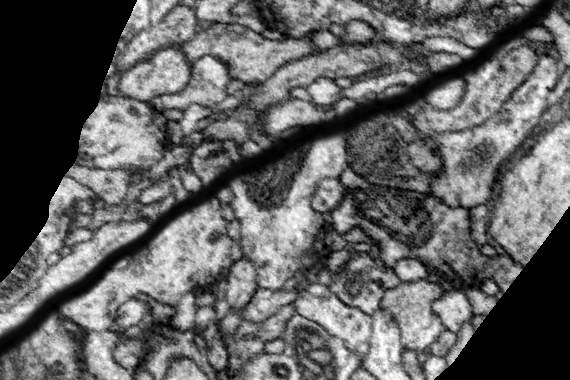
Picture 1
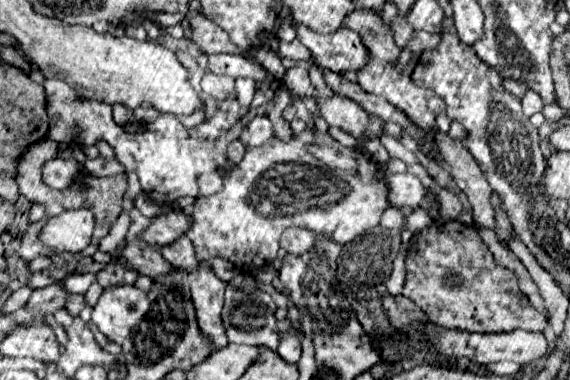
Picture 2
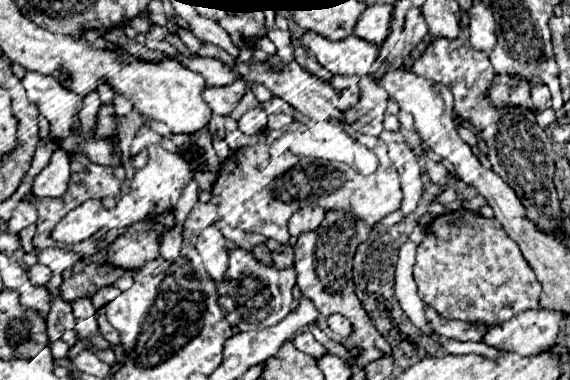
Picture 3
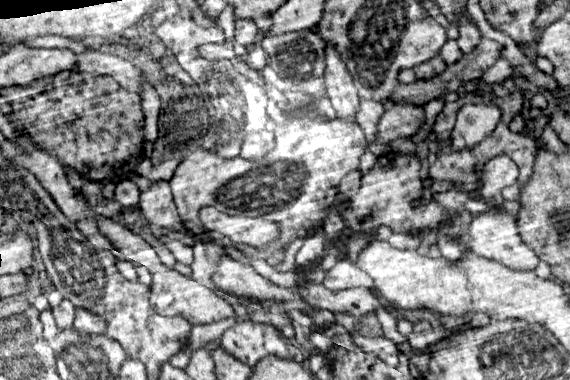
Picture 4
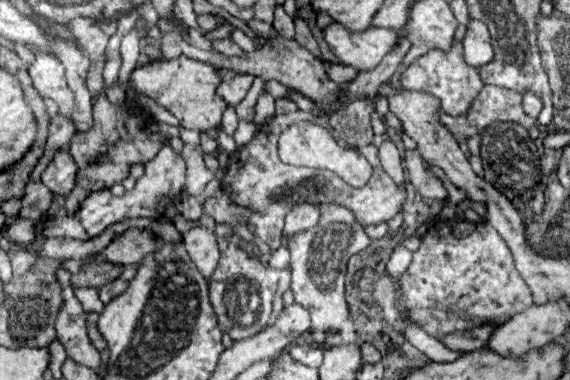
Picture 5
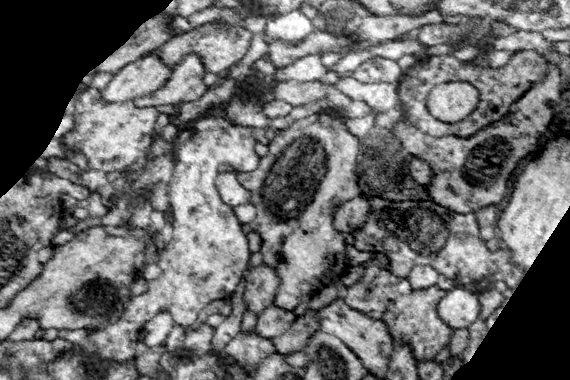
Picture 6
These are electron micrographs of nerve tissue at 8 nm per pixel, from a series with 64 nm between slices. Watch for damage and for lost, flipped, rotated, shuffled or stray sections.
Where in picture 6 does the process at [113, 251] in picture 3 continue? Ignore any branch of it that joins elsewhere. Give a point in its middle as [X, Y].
[262, 284]

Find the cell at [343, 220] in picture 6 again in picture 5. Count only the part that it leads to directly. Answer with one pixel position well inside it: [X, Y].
[305, 217]

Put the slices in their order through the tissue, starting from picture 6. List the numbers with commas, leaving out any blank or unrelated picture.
6, 1, 2, 4, 3, 5

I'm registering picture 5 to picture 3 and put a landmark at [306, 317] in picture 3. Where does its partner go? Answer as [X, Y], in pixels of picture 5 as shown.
[297, 325]

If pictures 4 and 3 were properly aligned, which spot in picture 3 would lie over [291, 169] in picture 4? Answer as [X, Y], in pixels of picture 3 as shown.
[275, 196]

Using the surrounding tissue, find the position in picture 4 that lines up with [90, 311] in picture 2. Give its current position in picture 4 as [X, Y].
[450, 38]

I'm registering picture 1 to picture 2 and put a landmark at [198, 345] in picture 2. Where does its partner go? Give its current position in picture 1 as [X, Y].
[352, 341]

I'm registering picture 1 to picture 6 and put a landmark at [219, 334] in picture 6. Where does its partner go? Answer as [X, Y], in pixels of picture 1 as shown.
[202, 318]

